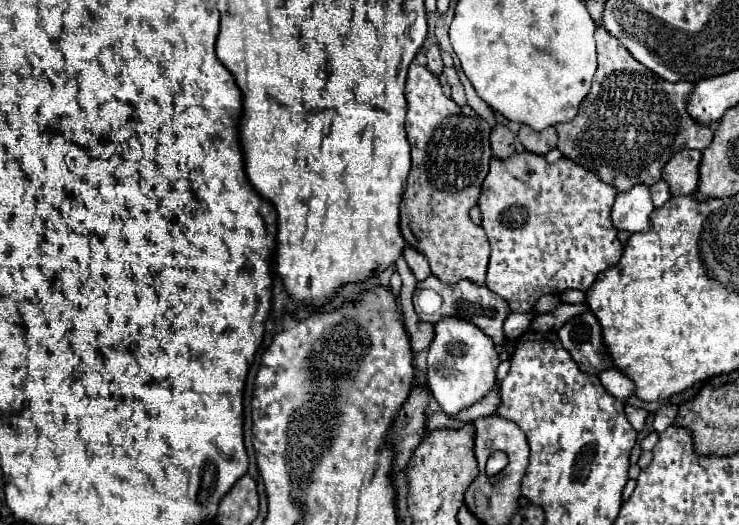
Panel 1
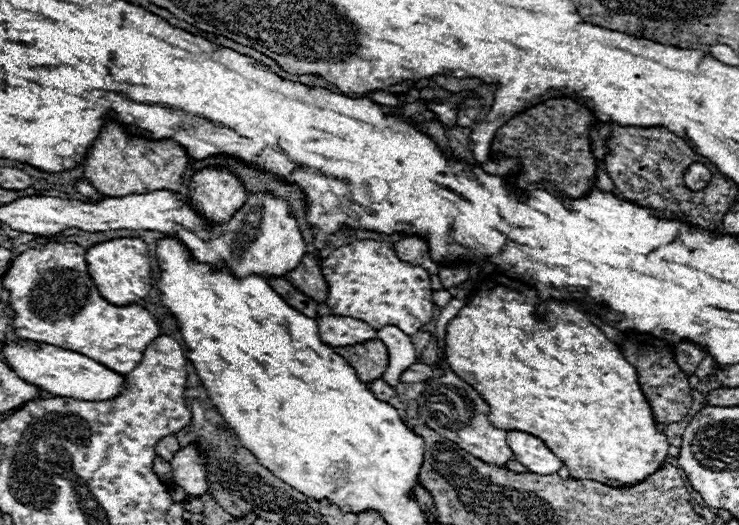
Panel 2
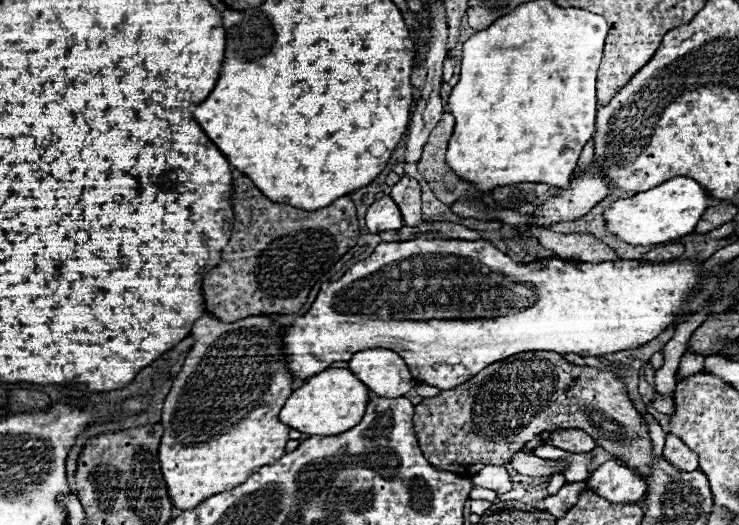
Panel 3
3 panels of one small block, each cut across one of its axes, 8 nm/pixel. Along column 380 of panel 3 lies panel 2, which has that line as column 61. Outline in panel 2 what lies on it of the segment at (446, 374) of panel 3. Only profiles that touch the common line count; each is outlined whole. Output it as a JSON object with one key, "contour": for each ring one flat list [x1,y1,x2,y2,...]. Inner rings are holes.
{"contour":[[50,242,22,252,10,262,8,270,2,276,2,284,10,292,10,308,16,312,14,320,20,320,20,324,14,324,14,334,18,340,44,342,90,356,92,360,108,366,118,374,128,374,130,370,134,370,140,364,146,346,162,334,154,316,146,308,138,304,114,306,100,296,86,268,86,250,78,244]]}

